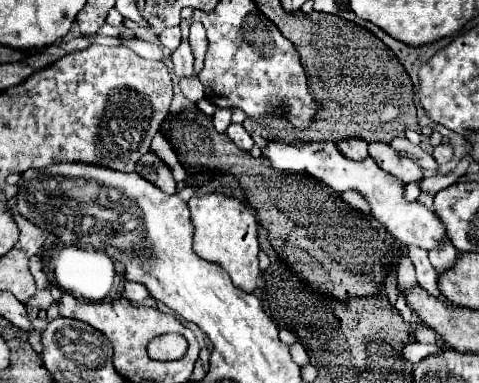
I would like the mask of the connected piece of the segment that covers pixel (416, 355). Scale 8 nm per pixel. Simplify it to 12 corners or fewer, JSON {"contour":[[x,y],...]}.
{"contour":[[413,341],[403,345],[401,355],[409,363],[441,351],[437,343]]}

